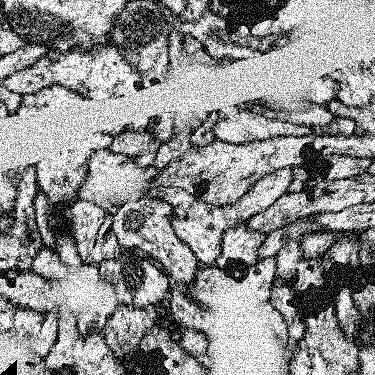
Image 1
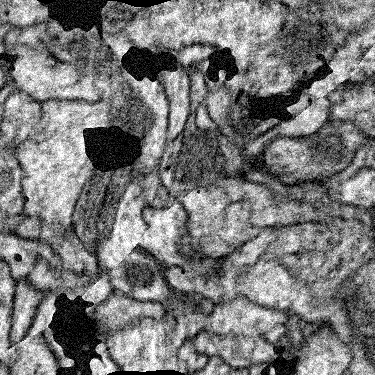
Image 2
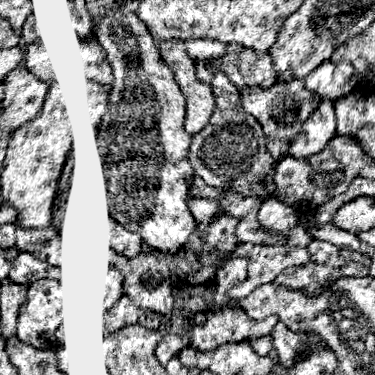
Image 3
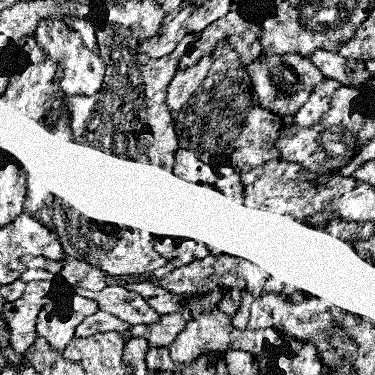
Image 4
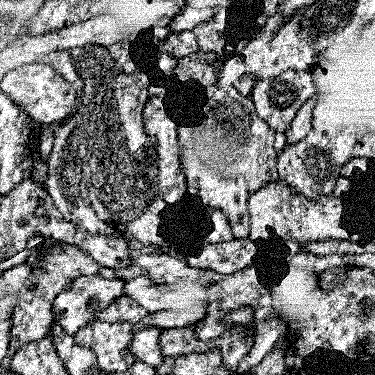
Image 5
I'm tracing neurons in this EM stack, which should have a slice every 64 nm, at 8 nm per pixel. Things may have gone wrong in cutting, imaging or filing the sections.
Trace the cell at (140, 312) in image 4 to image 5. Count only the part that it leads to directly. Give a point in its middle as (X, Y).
(158, 297)

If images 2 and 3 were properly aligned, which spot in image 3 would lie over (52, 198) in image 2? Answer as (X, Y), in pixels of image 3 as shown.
(29, 196)

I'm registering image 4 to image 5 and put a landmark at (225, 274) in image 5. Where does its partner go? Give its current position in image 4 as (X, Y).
(194, 292)

